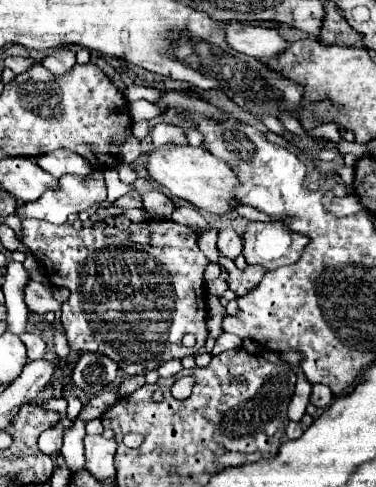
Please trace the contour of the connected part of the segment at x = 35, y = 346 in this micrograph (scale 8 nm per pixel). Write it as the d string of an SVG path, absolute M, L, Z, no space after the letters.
M23 333L23 335L21 335L21 341L23 341L25 347L27 347L27 357L29 357L29 361L43 357L43 353L45 353L45 349L47 349L47 343L45 343L39 335L35 335L35 333Z

